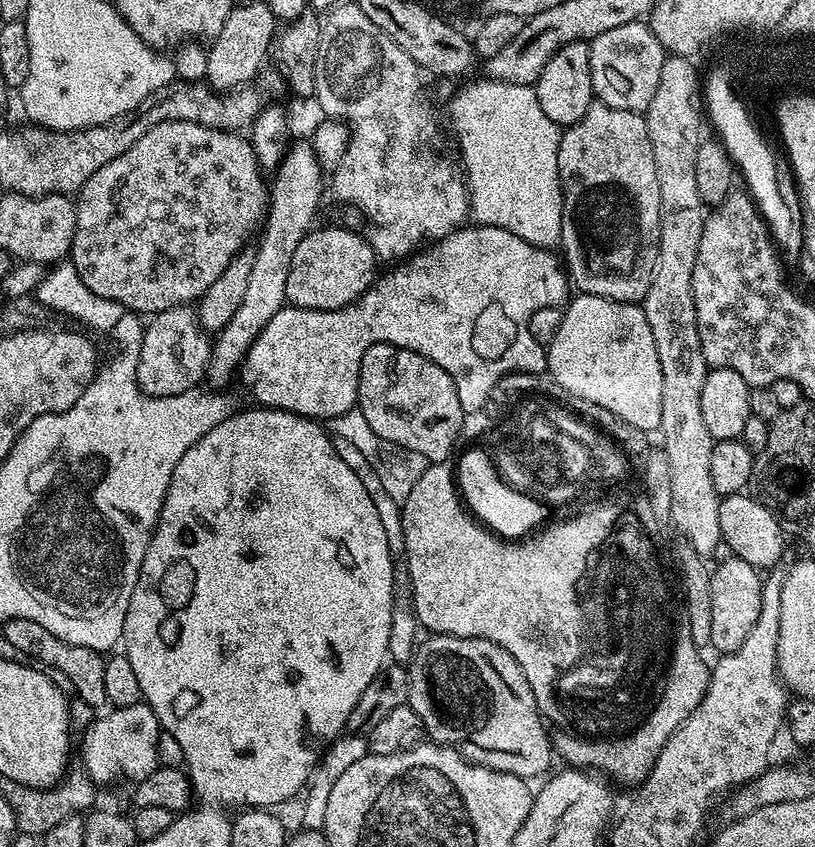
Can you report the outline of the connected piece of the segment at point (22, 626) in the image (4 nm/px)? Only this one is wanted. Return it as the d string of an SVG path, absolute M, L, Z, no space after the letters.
M30 618L8 620L2 626L2 634L15 649L22 650L23 654L28 656L29 661L51 670L57 677L65 676L72 683L73 690L90 707L100 708L108 704L106 698L106 670L104 669L105 657L101 653L81 644L66 642L62 638L58 638L58 634L50 634L50 630L46 630L46 626L41 626L38 622L30 622Z

